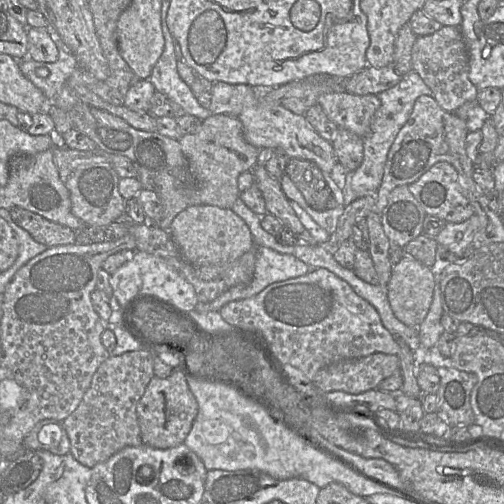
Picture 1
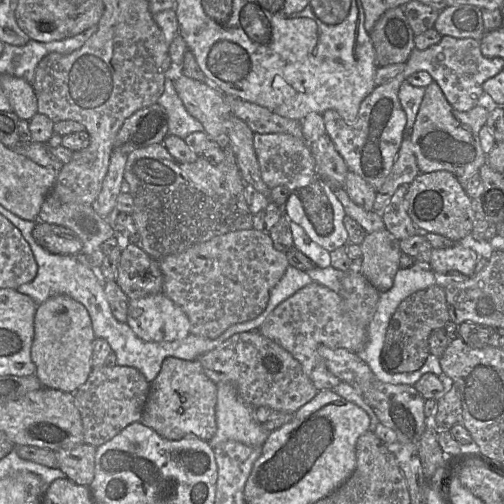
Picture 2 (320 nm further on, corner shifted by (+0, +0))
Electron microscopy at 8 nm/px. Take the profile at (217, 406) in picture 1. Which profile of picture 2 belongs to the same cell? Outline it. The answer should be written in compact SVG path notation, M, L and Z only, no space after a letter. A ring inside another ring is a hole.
M225 382L217 384L216 424L214 436L207 441L214 448L233 440L248 446L262 446L270 433L253 419L253 409L238 397L235 388Z

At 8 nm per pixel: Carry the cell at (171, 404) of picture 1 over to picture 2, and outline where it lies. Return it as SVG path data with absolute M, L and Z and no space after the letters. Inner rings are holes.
M169 357L150 383L140 422L168 440L197 437L207 442L217 429L216 403L217 384L206 375L197 359L187 361Z

